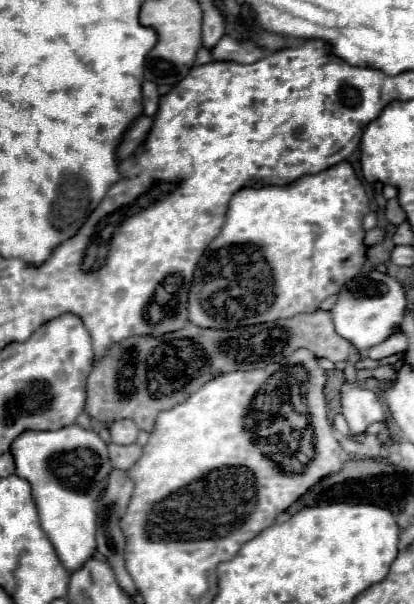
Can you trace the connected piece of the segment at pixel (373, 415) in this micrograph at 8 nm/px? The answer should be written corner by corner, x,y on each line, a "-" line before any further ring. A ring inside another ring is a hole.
345,381
339,389
341,413
349,423
353,435
363,437
367,425
383,419
383,401
379,389
367,389

